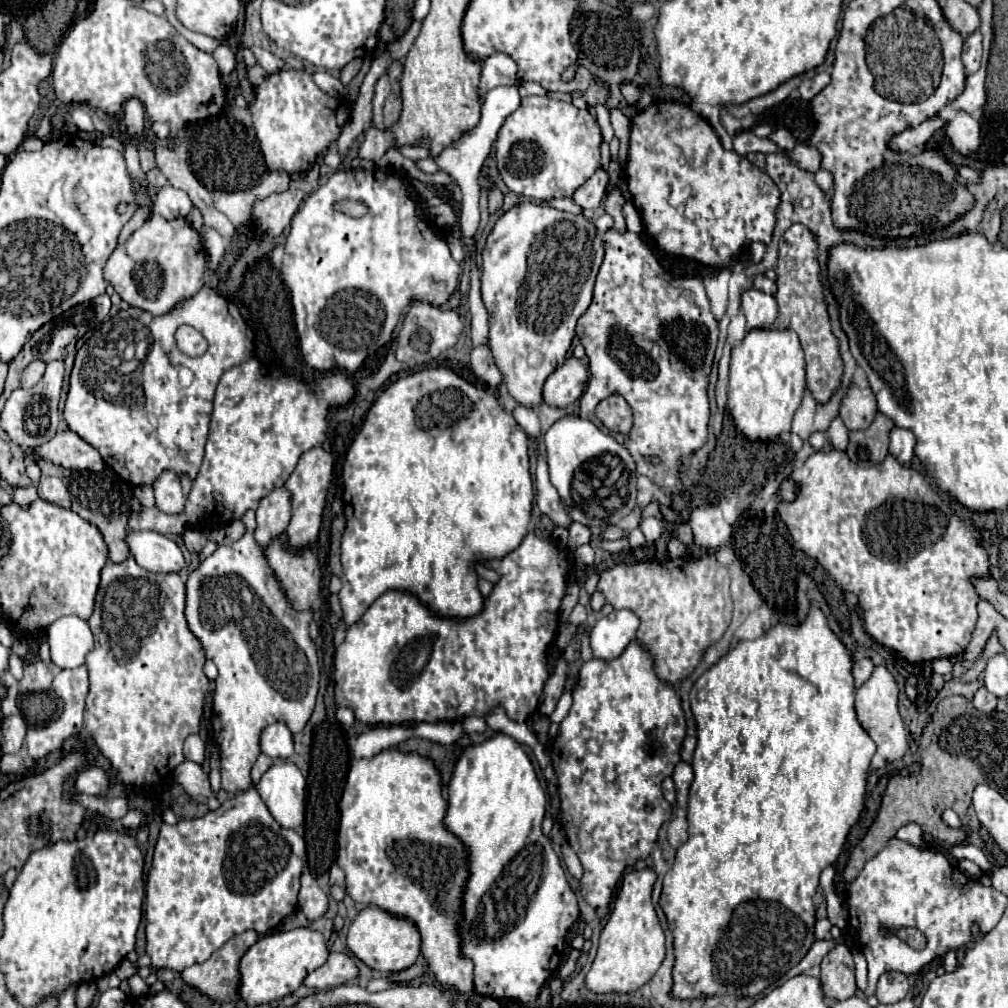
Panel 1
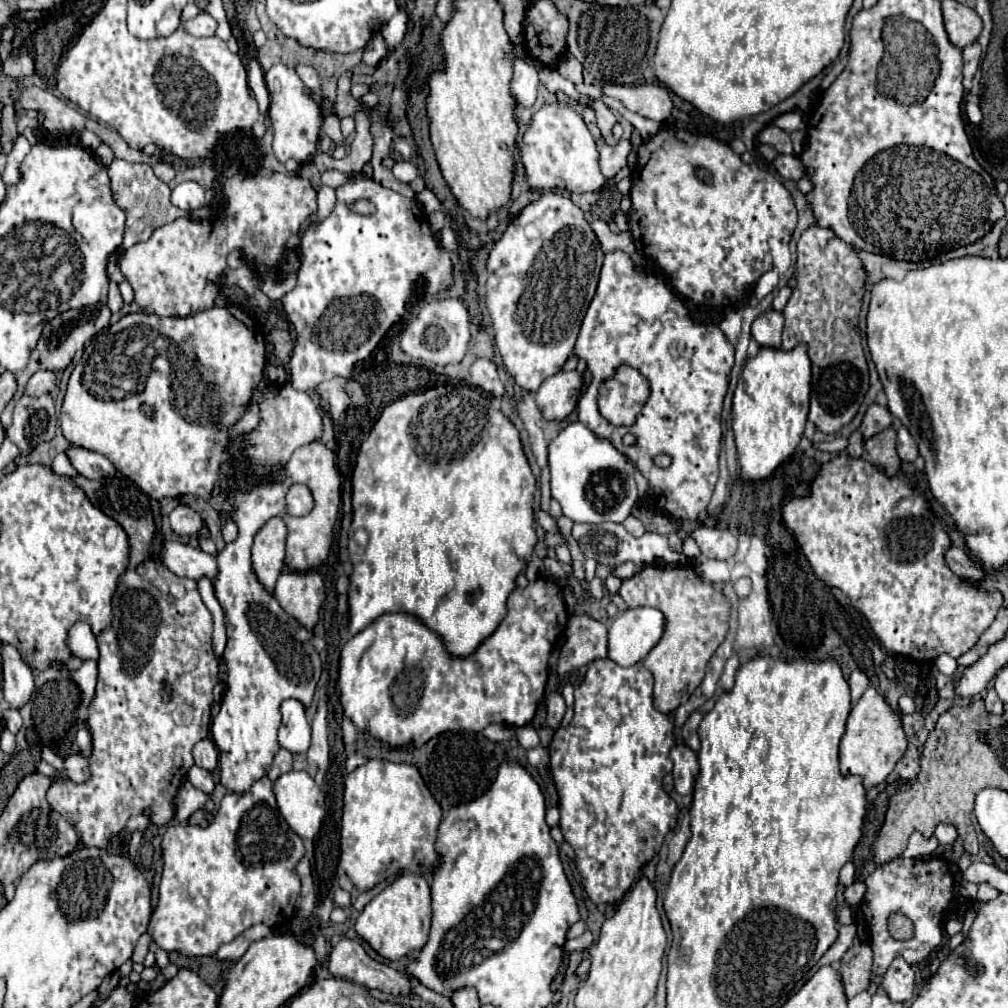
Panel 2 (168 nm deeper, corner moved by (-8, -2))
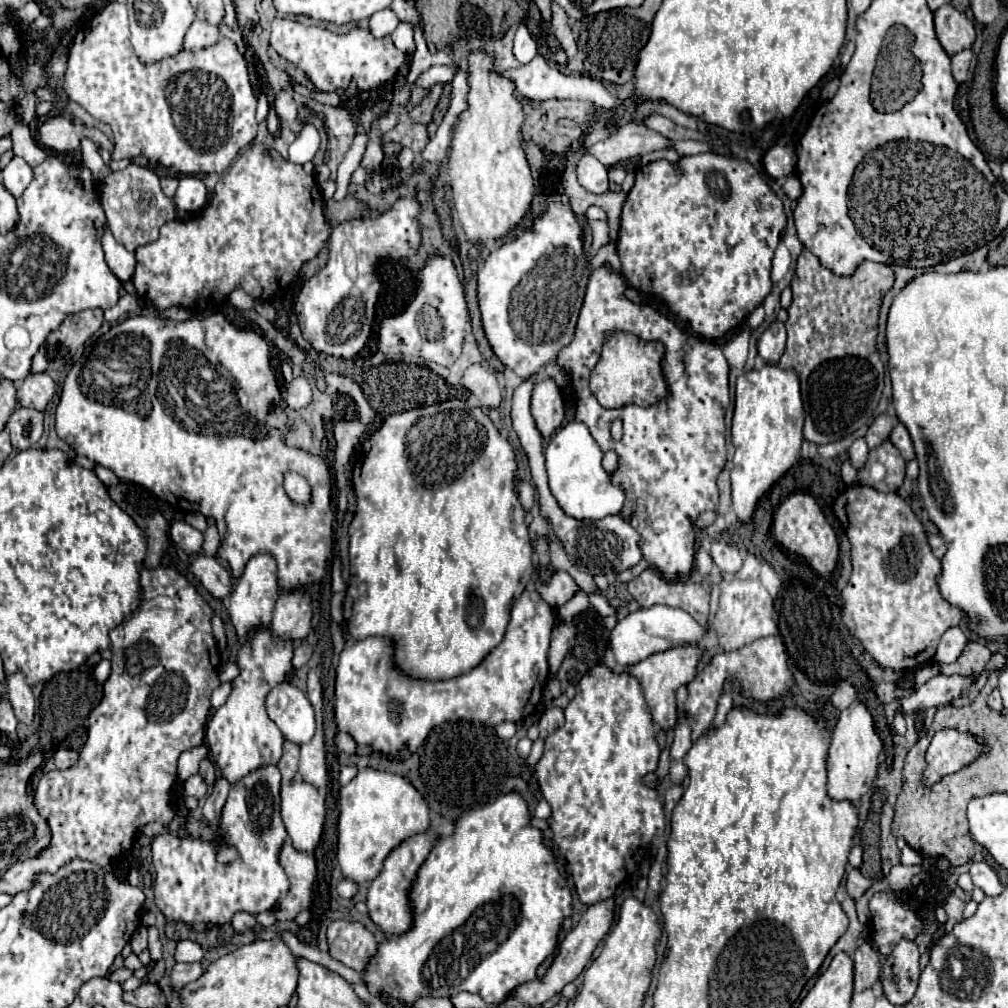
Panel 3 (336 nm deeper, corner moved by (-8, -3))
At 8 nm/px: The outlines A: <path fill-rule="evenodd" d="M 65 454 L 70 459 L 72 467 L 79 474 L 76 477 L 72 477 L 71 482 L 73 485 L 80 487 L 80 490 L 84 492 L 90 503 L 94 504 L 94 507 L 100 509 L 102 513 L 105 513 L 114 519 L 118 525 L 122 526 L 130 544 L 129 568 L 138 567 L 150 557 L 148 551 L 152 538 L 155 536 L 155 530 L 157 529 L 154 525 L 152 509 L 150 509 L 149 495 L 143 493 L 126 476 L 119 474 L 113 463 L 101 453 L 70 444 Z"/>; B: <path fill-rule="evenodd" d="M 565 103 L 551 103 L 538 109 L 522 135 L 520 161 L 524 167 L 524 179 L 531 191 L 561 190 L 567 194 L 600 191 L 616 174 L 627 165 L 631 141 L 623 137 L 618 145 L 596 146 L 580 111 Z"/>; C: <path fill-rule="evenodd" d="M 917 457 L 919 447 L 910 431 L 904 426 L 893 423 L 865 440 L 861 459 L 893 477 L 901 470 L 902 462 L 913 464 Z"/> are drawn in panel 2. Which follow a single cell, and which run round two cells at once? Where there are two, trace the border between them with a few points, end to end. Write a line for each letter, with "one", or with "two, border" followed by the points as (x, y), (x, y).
A: two, border (117, 473), (102, 479), (91, 479), (81, 474), (79, 475)
B: two, border (599, 148), (597, 150), (599, 171), (606, 179)
C: two, border (898, 425), (896, 428), (895, 448), (901, 462)

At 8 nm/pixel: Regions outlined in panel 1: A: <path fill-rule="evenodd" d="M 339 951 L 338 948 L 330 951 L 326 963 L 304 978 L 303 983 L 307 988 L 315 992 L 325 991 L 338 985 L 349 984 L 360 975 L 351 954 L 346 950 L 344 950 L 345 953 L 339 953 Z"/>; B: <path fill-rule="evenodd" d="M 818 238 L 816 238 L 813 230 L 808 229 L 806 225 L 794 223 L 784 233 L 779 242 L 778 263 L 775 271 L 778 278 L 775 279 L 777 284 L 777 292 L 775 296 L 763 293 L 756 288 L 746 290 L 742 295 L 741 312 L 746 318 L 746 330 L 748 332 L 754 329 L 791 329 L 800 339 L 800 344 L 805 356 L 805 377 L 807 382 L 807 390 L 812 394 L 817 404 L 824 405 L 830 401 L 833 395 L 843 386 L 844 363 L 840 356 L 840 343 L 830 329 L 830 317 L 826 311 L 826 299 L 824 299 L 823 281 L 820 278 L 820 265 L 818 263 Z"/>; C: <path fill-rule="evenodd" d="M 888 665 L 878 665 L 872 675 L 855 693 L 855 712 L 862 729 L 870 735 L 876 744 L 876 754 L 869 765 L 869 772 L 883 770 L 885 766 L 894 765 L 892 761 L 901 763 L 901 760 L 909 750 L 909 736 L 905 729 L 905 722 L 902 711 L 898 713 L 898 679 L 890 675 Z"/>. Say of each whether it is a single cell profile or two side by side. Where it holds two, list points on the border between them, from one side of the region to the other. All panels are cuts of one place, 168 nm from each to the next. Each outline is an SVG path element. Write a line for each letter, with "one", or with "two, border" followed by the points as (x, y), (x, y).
A: one
B: two, border (775, 296), (777, 317), (774, 326)
C: one

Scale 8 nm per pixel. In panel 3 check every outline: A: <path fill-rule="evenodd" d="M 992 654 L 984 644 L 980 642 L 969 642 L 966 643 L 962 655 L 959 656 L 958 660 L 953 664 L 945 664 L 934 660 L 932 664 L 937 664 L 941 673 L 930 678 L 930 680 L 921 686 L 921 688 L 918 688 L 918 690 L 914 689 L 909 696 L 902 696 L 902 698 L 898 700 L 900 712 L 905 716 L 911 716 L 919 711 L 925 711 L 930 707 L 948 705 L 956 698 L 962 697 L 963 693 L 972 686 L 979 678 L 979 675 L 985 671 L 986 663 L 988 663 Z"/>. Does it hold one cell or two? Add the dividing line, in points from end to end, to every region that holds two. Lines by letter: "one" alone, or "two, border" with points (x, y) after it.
A: two, border (941, 673), (946, 675), (978, 675)

